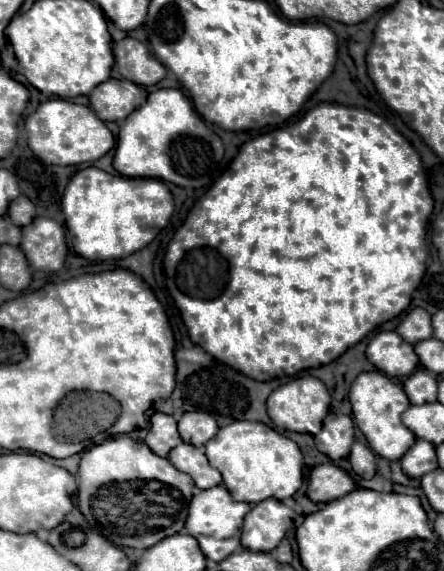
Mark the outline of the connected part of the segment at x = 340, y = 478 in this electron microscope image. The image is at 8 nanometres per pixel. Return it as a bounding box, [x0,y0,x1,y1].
[307,464,355,504]

